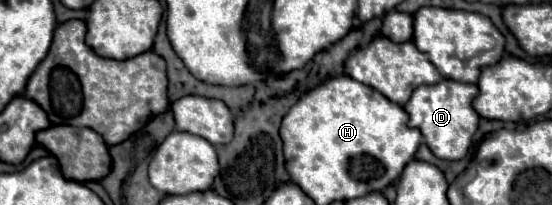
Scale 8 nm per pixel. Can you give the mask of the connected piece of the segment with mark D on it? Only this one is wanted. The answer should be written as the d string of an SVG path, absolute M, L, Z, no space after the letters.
M442 79L440 83L418 87L412 93L410 101L404 105L406 113L410 115L410 121L408 121L410 127L420 129L426 145L436 157L456 161L468 153L472 135L478 129L478 119L480 119L478 113L472 109L472 99L476 95L478 95L478 87L472 83Z

